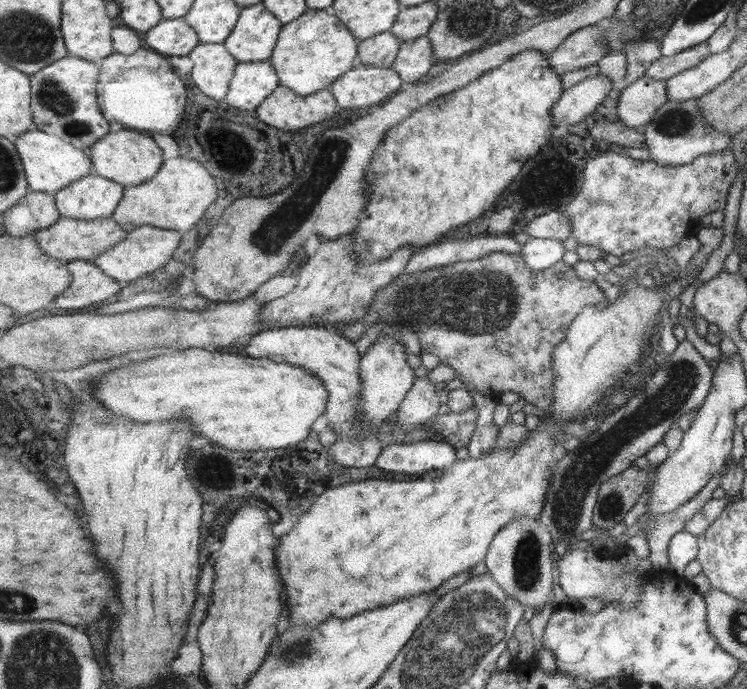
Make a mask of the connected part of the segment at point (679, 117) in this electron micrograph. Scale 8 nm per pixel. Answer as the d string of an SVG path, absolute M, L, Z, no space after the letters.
M690 98L682 102L667 100L656 111L651 122L647 123L643 130L644 140L646 140L646 150L652 162L662 164L662 166L682 166L690 164L699 156L731 148L731 139L728 138L728 134L716 132L714 128L702 122L702 112L696 104L696 99L698 98Z

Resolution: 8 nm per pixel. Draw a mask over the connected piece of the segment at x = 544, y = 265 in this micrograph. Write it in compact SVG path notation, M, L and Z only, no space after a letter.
M532 237L523 246L523 256L533 272L543 272L557 266L566 256L564 244L558 240Z

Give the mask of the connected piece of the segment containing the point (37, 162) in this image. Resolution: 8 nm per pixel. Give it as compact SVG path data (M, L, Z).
M38 129L22 133L16 144L25 163L32 191L57 194L74 182L95 173L93 157L57 134Z

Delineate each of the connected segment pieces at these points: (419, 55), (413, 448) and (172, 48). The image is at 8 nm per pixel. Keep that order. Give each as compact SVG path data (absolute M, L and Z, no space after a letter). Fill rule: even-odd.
M430 35L403 41L401 53L398 55L394 68L400 72L406 83L423 82L426 75L437 63L434 43Z
M424 439L414 443L386 446L376 466L390 472L404 472L426 477L432 470L447 470L458 462L457 447L446 441Z
M186 17L165 19L147 32L145 38L150 48L165 56L190 56L203 42L198 31L190 26Z

